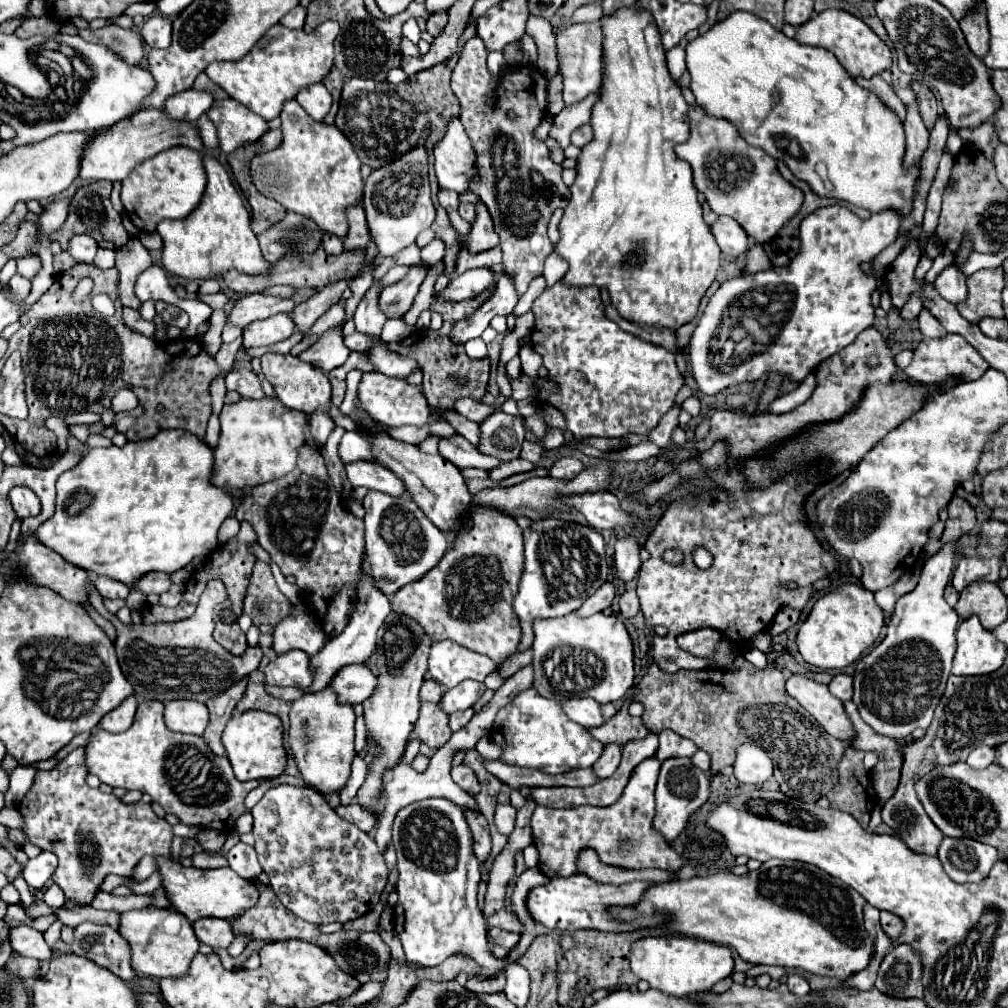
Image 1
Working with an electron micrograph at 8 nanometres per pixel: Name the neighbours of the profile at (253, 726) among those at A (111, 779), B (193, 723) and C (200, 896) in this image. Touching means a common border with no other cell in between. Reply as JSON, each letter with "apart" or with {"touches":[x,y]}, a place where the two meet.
{"A":{"touches":[234,773]},"B":"apart","C":"apart"}

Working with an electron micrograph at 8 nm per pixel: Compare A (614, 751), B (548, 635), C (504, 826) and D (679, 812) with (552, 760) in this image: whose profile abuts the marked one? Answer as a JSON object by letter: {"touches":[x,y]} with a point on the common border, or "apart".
{"A":{"touches":[598,757]},"B":{"touches":[545,696]},"C":"apart","D":"apart"}

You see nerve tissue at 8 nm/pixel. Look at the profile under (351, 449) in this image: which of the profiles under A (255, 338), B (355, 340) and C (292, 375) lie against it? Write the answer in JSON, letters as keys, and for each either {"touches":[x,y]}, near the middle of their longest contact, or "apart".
{"A":"apart","B":"apart","C":{"touches":[354,430]}}

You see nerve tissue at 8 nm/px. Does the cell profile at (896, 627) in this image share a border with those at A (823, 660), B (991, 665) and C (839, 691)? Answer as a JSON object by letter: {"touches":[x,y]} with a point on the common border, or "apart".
{"A":{"touches":[865,652]},"B":{"touches":[955,648]},"C":{"touches":[853,688]}}

